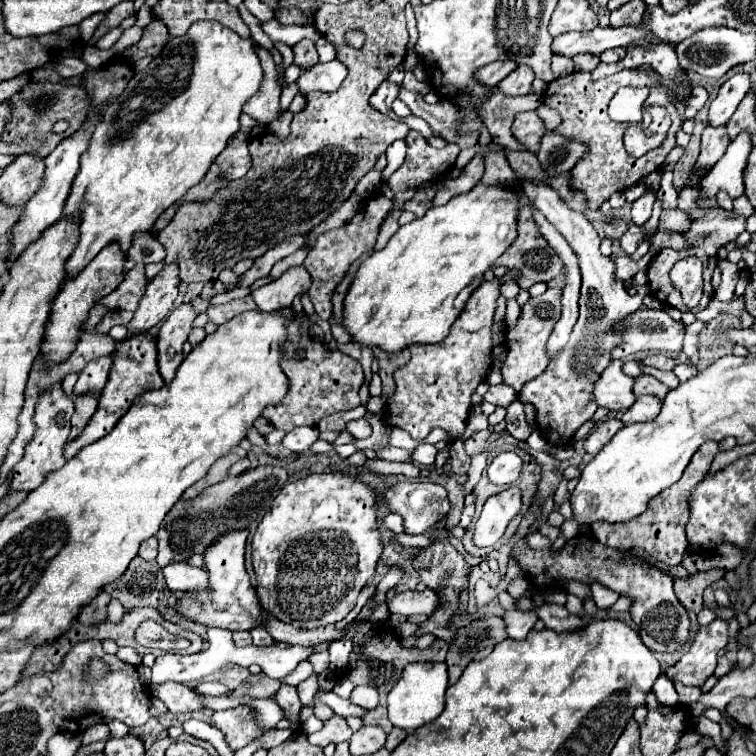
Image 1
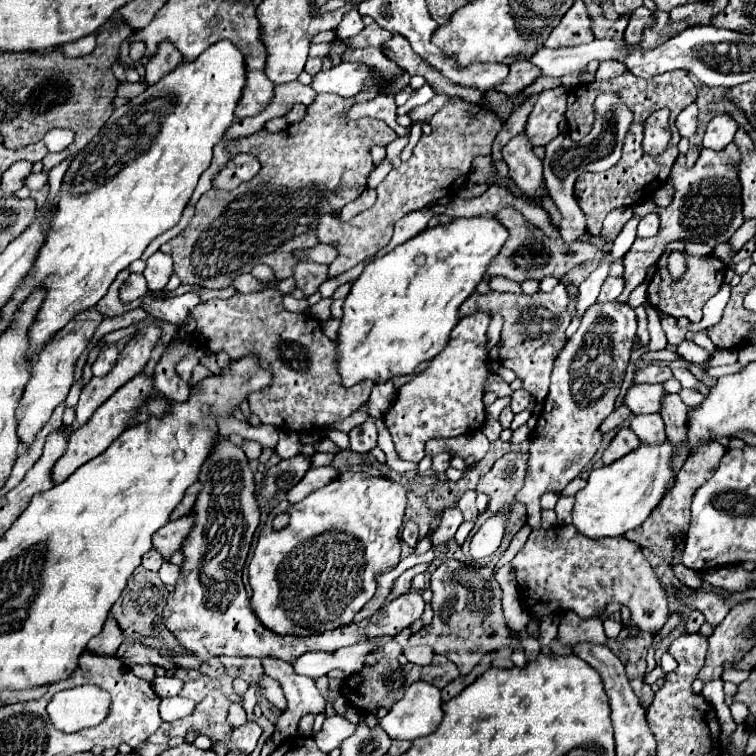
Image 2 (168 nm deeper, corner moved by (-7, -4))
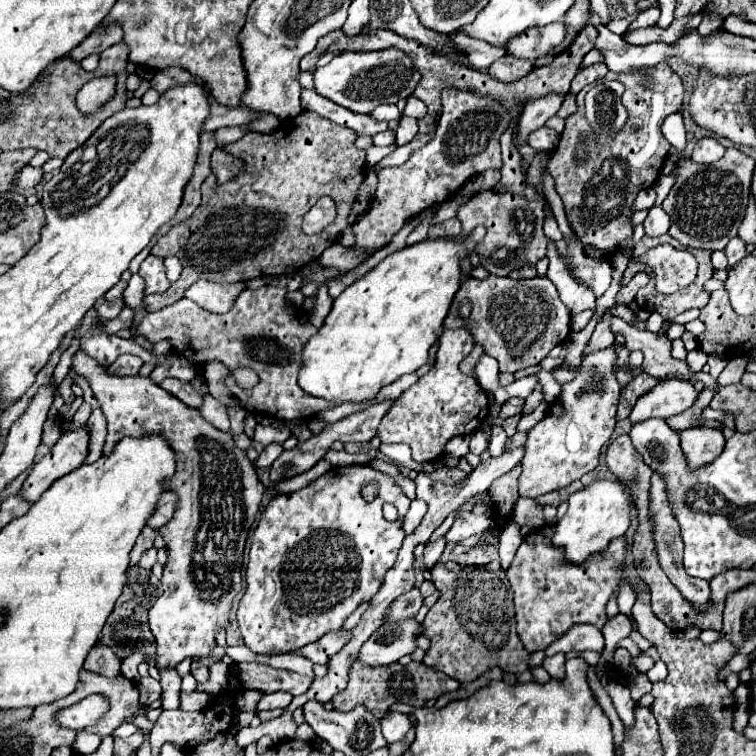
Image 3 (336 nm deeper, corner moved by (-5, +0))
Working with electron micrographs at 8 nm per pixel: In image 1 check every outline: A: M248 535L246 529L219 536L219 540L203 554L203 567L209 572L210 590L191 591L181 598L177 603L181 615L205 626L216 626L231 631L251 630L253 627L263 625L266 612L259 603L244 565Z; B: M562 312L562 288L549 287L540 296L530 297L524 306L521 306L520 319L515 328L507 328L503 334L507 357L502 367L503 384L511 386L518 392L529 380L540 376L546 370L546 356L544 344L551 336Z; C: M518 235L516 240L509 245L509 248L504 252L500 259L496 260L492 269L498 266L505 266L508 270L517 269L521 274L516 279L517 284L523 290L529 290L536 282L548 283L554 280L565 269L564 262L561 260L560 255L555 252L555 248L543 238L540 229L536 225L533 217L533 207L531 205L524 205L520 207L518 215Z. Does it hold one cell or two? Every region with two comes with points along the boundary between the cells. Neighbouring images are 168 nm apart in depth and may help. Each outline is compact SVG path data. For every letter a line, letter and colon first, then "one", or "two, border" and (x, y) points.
A: one
B: one
C: one

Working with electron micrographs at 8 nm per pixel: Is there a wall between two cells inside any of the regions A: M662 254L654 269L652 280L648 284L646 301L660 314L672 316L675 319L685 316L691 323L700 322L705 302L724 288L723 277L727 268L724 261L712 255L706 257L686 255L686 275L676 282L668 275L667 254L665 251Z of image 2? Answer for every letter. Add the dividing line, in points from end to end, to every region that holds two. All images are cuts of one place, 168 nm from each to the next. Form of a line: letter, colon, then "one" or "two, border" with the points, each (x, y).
A: one

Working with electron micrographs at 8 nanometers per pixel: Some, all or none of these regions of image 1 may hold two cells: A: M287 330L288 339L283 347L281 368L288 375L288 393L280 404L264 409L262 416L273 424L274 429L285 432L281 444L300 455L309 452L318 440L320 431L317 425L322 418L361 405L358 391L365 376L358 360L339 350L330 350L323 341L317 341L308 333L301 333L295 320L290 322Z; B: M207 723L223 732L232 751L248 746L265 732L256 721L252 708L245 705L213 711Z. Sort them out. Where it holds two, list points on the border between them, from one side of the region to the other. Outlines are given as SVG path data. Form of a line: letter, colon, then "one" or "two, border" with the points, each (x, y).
A: two, border (316, 426), (298, 425), (285, 433)
B: one

